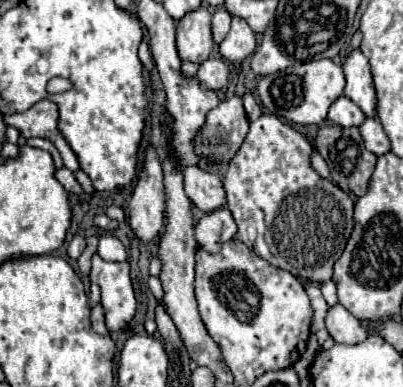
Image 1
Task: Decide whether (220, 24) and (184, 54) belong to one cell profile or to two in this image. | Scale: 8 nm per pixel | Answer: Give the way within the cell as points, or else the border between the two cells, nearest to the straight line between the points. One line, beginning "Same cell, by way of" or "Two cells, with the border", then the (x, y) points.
Two cells, with the border (212, 10), (211, 30), (212, 37), (216, 46)

